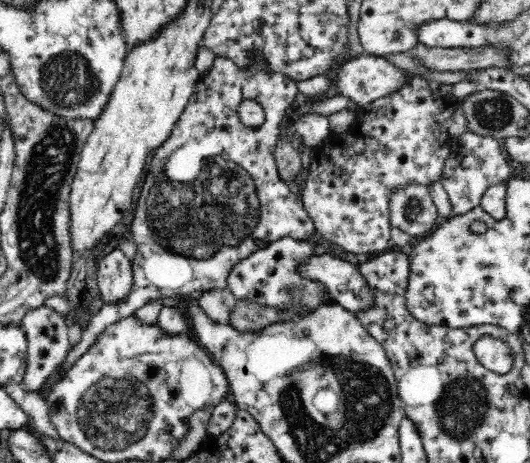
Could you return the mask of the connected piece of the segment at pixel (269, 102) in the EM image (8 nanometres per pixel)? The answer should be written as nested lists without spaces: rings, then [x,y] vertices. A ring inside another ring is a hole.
[[[251,52],[249,56],[250,59],[252,59],[251,66],[244,70],[240,69],[236,63],[230,62],[228,58],[222,56],[220,56],[220,60],[216,60],[216,64],[212,63],[212,66],[204,72],[204,76],[200,75],[199,80],[196,82],[195,92],[192,92],[192,96],[188,99],[188,104],[180,115],[168,140],[166,140],[162,146],[156,148],[156,152],[154,152],[154,156],[152,156],[152,160],[150,160],[150,169],[145,176],[137,206],[135,206],[133,211],[132,220],[128,225],[132,238],[138,243],[137,253],[133,258],[132,268],[134,271],[134,286],[132,286],[131,294],[126,301],[108,304],[101,307],[96,314],[91,316],[90,322],[86,328],[83,328],[80,342],[68,352],[68,356],[66,356],[61,363],[62,367],[70,368],[76,362],[77,357],[82,356],[88,350],[88,347],[93,343],[97,334],[100,334],[109,324],[115,323],[117,320],[134,313],[135,310],[138,310],[146,301],[158,300],[158,298],[162,300],[176,299],[179,296],[189,295],[198,290],[202,292],[222,290],[227,288],[227,278],[236,267],[236,264],[240,264],[240,262],[252,256],[254,252],[261,251],[263,248],[268,247],[269,244],[282,238],[290,237],[294,240],[308,240],[310,237],[315,236],[316,230],[312,218],[308,215],[308,211],[304,209],[304,205],[302,206],[300,196],[298,196],[298,208],[296,208],[296,202],[294,202],[294,198],[292,198],[292,188],[286,186],[284,181],[279,177],[277,165],[273,156],[275,147],[281,136],[280,122],[282,122],[282,117],[287,107],[291,102],[294,102],[294,98],[299,94],[297,82],[285,76],[283,72],[278,72],[268,67],[264,54],[261,56],[260,53]],[[246,98],[256,100],[258,104],[263,106],[265,122],[259,127],[246,127],[239,119],[238,104],[240,104],[242,100],[246,100]]]

